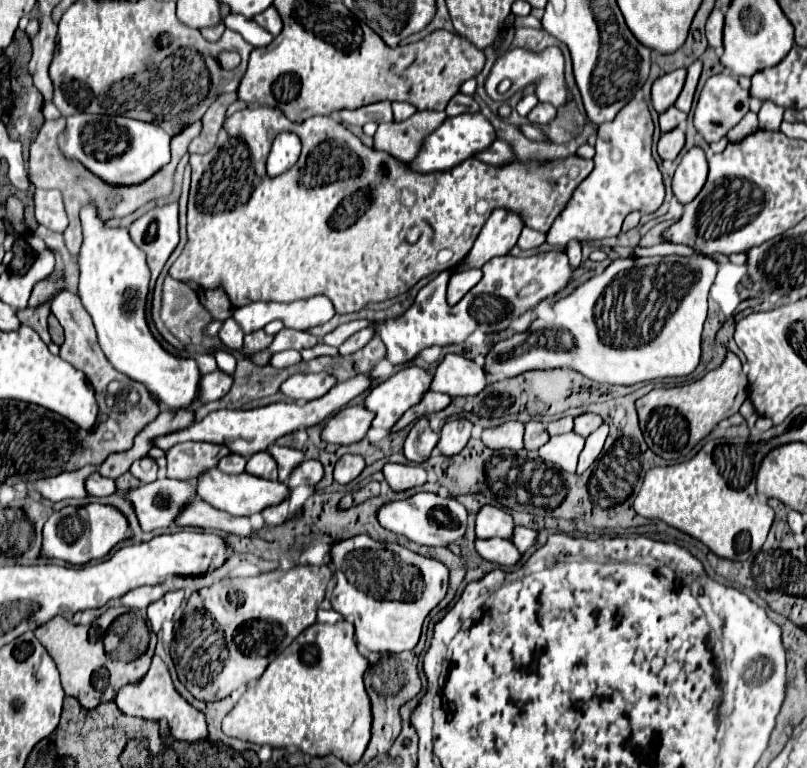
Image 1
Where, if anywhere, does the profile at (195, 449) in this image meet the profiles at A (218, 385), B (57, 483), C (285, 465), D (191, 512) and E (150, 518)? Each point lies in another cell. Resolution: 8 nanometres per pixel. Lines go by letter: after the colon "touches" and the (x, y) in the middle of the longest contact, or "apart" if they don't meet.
A: apart
B: apart
C: apart
D: apart
E: touches (179, 479)

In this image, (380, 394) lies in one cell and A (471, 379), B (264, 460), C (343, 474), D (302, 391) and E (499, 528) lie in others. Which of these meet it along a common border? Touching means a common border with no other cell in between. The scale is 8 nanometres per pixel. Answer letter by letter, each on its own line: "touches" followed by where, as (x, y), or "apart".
A: touches (431, 380)
B: apart
C: apart
D: apart
E: apart

